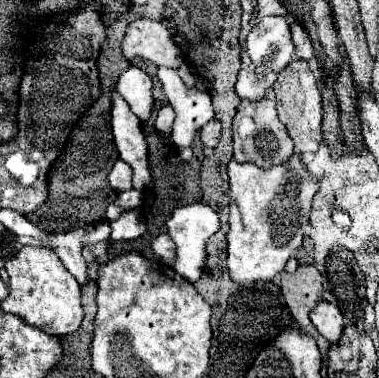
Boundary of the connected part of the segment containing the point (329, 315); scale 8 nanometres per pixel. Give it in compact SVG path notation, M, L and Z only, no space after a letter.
M318 301L318 305L310 311L310 321L318 329L318 333L324 335L330 343L336 343L340 339L344 329L344 319L334 303Z

